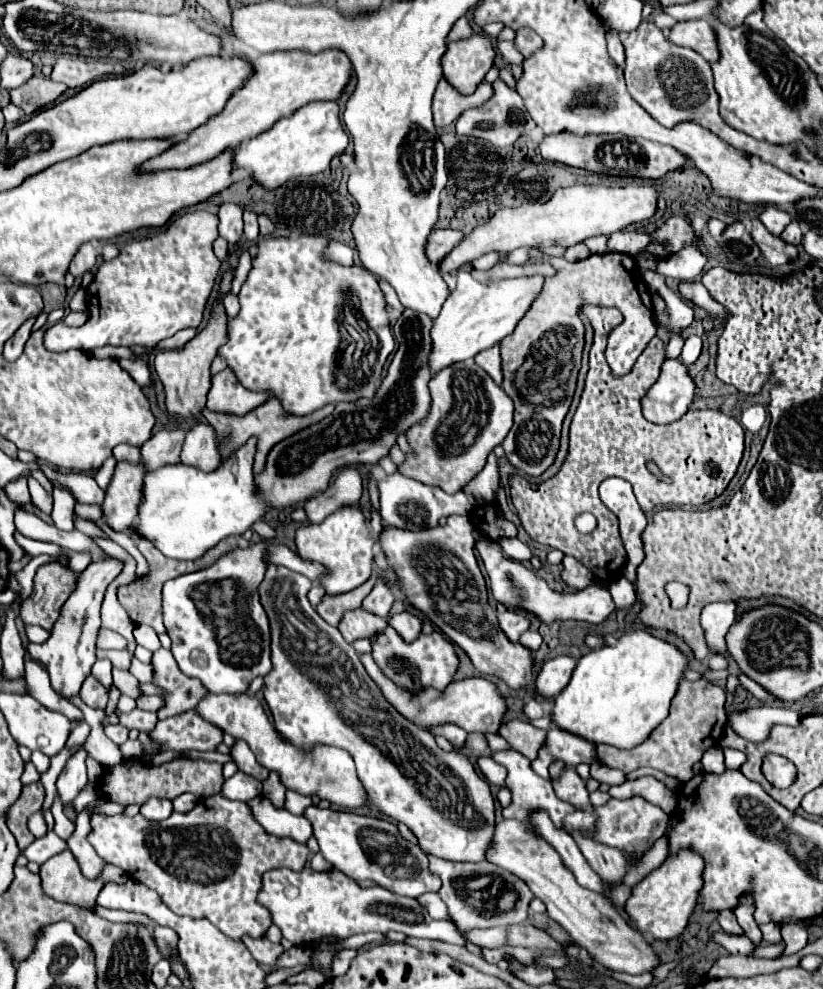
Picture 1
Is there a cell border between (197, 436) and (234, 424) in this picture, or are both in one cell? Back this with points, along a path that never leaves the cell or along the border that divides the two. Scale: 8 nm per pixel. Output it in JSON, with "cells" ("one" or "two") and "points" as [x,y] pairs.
{"cells":"two","points":[[208,424],[211,424],[213,426],[215,434],[219,435],[219,437]]}

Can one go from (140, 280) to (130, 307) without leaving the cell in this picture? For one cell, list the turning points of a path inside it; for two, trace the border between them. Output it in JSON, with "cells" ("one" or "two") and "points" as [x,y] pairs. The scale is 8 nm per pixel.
{"cells":"one","points":[[138,309]]}

